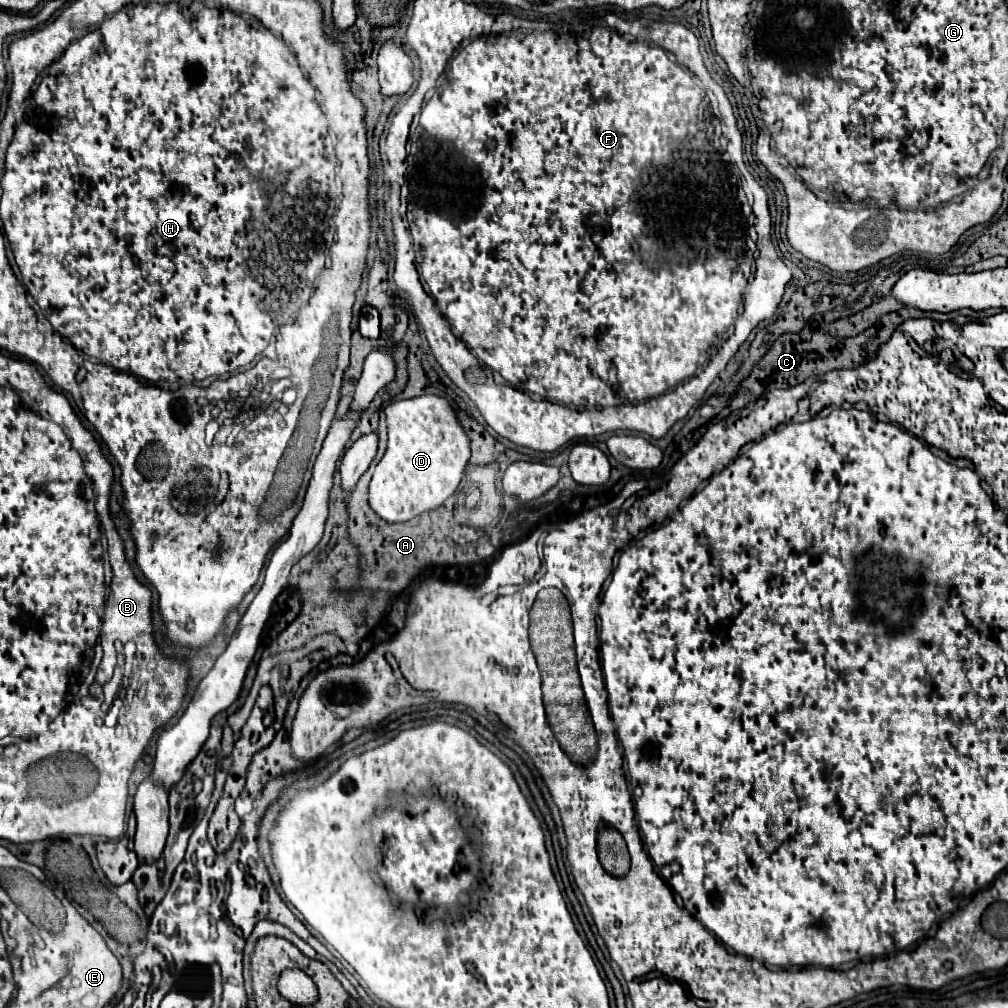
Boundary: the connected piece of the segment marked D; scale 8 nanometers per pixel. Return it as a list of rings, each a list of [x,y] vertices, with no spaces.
[[[423,394],[393,402],[385,408],[385,416],[387,450],[369,484],[369,506],[387,522],[405,522],[441,506],[457,490],[469,460],[469,438],[441,396]]]

